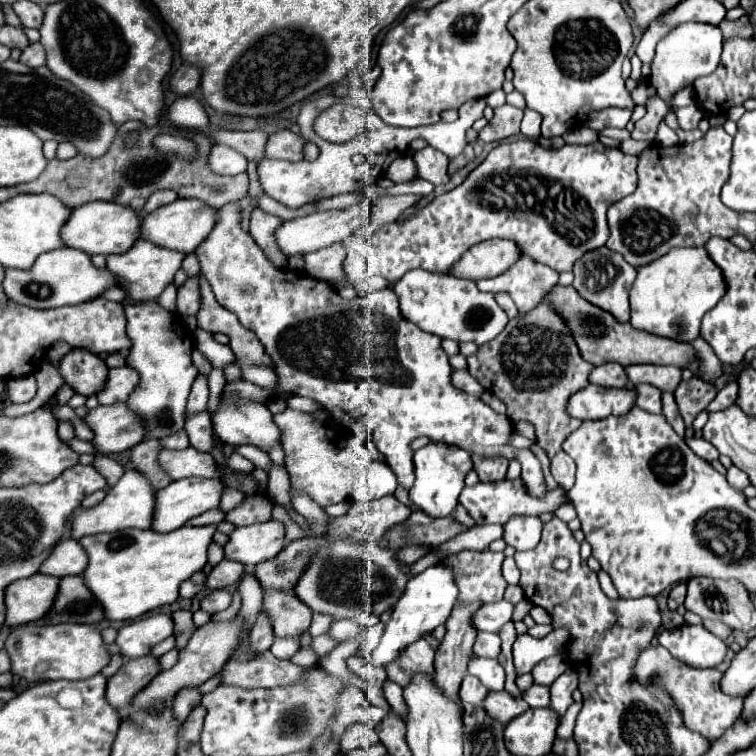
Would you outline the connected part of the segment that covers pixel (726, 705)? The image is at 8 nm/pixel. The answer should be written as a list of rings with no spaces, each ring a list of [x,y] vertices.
[[[650,646],[648,650],[644,650],[638,658],[634,672],[636,672],[638,680],[648,680],[648,678],[660,680],[660,684],[672,694],[676,706],[682,710],[686,728],[700,732],[710,742],[720,738],[728,730],[728,726],[734,724],[734,718],[738,718],[738,714],[742,712],[742,704],[744,704],[742,696],[730,696],[730,694],[720,692],[720,680],[722,680],[724,672],[714,670],[714,668],[702,670],[702,668],[686,666],[684,662],[676,660],[662,646],[658,646],[658,648]]]

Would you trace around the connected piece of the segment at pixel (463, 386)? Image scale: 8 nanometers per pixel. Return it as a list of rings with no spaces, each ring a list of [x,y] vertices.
[[[452,372],[452,384],[472,396],[482,396],[484,388],[468,372]]]

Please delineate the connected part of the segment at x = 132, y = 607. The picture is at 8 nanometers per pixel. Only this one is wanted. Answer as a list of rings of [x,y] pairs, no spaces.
[[[182,526],[166,534],[152,528],[126,528],[124,532],[84,536],[80,544],[90,558],[84,570],[86,584],[98,594],[102,606],[106,606],[108,620],[134,620],[150,610],[176,602],[180,584],[206,566],[214,532],[216,526]]]

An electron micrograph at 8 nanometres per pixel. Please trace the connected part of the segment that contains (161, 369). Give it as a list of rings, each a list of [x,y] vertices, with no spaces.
[[[154,300],[144,302],[142,306],[124,306],[124,312],[128,318],[128,336],[132,340],[130,356],[126,358],[126,362],[140,374],[138,390],[130,394],[128,408],[144,422],[144,440],[160,440],[184,428],[186,400],[190,386],[198,376],[198,370],[192,364],[194,338],[186,338],[184,326],[180,322],[174,322],[174,318]]]

